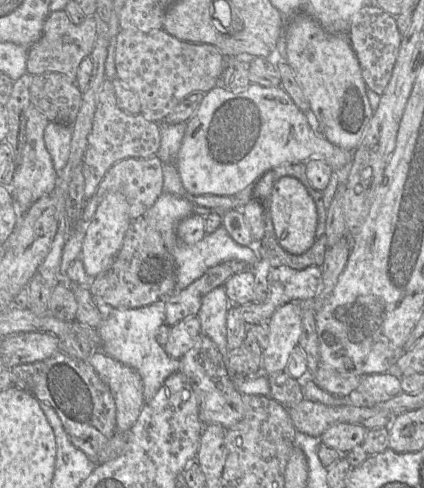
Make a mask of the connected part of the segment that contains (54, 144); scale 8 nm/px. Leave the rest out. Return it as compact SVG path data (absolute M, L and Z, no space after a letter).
M49 122L44 130L44 143L57 174L65 167L72 139L72 126Z

